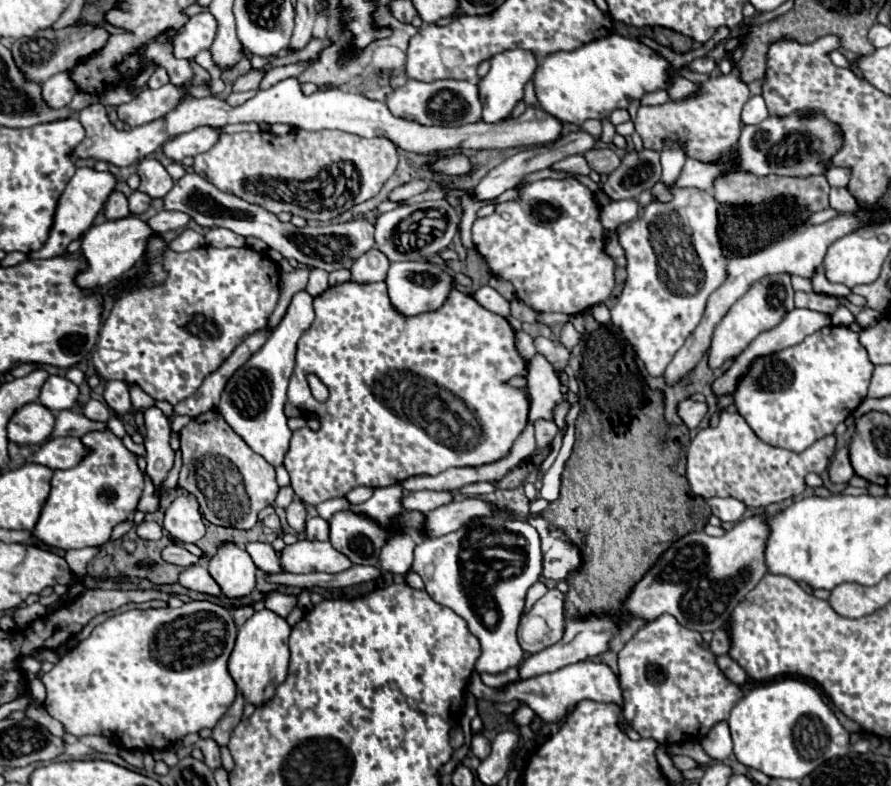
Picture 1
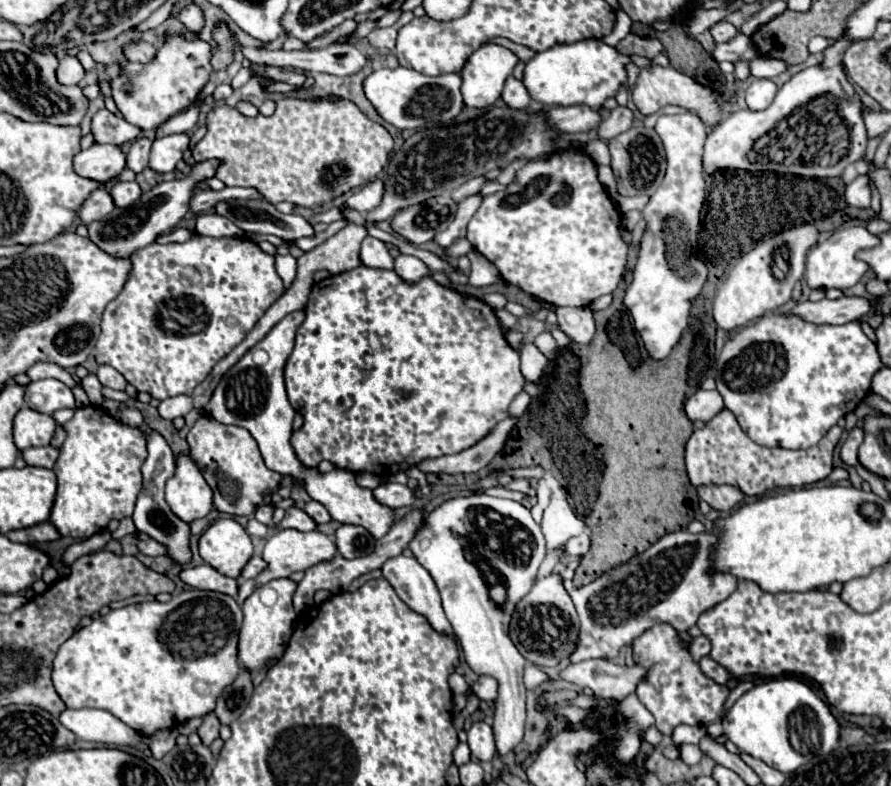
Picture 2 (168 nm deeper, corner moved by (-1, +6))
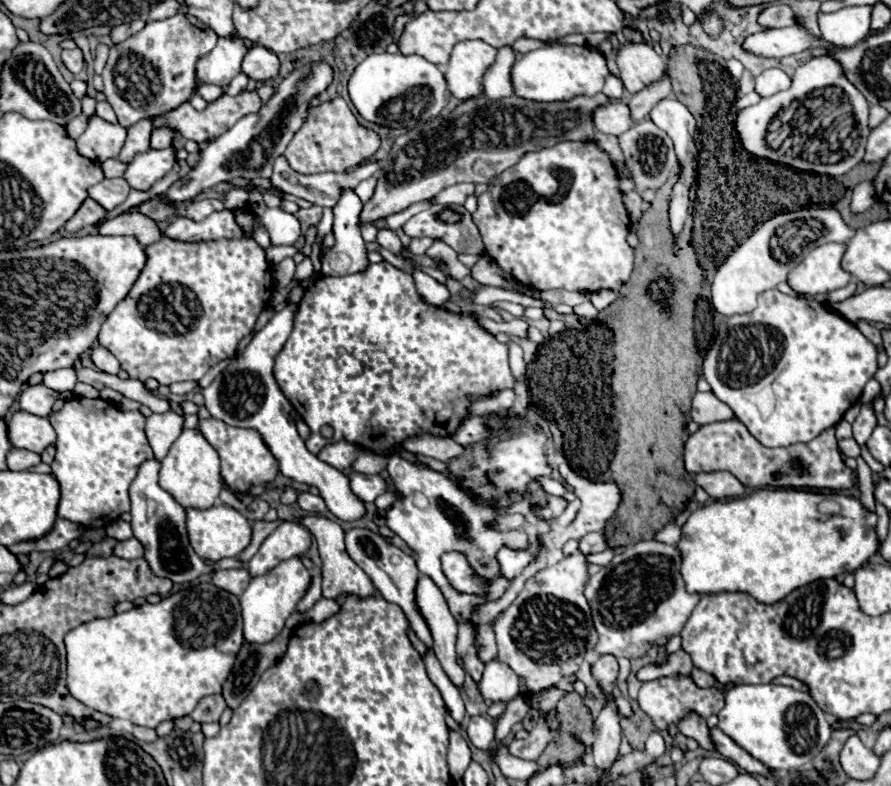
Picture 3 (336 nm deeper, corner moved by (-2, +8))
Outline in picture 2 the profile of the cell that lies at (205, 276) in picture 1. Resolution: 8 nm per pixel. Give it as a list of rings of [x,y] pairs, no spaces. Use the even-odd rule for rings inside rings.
[[[191,233],[185,243],[151,243],[131,255],[133,269],[123,291],[107,305],[101,321],[101,335],[95,345],[97,363],[115,367],[137,391],[151,393],[155,399],[173,395],[191,395],[193,389],[211,373],[213,365],[231,353],[259,317],[283,295],[285,287],[275,271],[275,259],[259,249],[257,243],[239,237],[205,237]],[[171,301],[171,321],[165,327],[161,319],[163,303]]]

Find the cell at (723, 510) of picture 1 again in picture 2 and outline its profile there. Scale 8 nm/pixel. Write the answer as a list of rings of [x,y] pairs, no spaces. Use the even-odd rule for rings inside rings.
[[[699,485],[697,493],[703,501],[707,501],[717,511],[729,511],[743,501],[743,493],[739,487],[731,485]]]

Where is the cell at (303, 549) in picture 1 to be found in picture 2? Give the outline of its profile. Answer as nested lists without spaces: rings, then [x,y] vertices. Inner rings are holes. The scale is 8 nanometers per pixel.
[[[283,529],[283,531],[277,531],[273,537],[267,539],[265,547],[263,547],[263,561],[267,563],[267,567],[253,579],[247,579],[247,581],[239,581],[239,603],[243,603],[257,587],[269,583],[271,579],[279,579],[279,577],[289,577],[291,573],[295,571],[305,571],[309,567],[313,567],[315,563],[319,561],[329,561],[333,555],[335,555],[337,547],[335,543],[331,541],[329,535],[321,533],[321,531],[309,531],[309,533],[303,533],[303,531],[295,531],[295,529]]]

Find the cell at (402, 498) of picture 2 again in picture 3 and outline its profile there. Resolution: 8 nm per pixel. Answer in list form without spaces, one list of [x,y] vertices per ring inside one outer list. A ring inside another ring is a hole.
[[[354,471],[350,473],[350,487],[366,503],[374,503],[378,495],[388,491],[388,485],[380,475],[362,475]]]

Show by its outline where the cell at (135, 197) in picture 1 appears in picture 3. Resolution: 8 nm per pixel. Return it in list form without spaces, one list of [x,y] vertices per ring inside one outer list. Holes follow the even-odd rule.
[[[102,179],[98,185],[88,189],[88,195],[98,201],[106,211],[112,211],[128,199],[130,185],[126,179]]]

